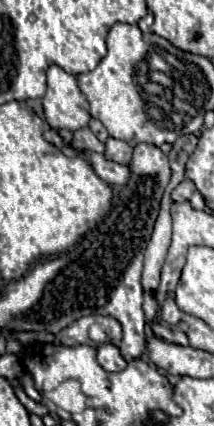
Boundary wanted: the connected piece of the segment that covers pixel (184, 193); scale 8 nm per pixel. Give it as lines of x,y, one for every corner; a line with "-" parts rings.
184,178
184,180
174,188
174,192
172,192
172,200
174,200
174,202
186,202
186,200
192,196
194,190
196,190
194,182
188,180
188,178

